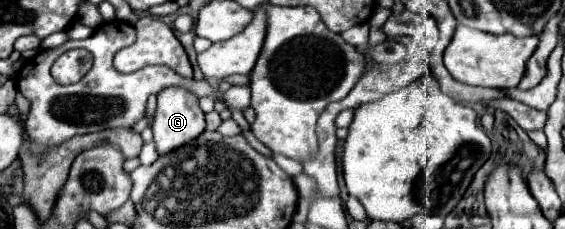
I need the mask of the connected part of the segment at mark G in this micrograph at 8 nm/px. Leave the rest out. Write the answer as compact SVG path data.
M168 87L158 93L152 131L160 155L190 143L204 131L204 127L204 111L198 107L198 97L188 89Z

